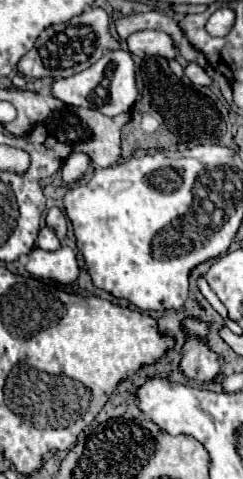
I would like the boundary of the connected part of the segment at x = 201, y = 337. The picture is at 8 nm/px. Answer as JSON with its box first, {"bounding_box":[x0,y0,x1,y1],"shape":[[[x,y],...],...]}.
{"bounding_box":[179,318,225,384],"shape":[[[185,318],[181,322],[181,328],[185,332],[185,344],[179,370],[187,380],[199,384],[215,382],[225,364],[225,358],[207,346],[209,336],[207,322],[199,318]]]}

